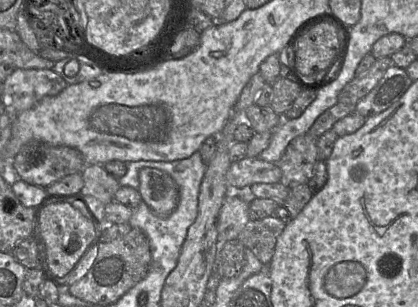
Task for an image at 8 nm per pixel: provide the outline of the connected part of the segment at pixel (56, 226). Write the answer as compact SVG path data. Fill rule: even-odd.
M58 203L46 206L40 213L40 239L45 247L49 273L56 279L65 279L76 262L93 243L93 224L69 204Z

